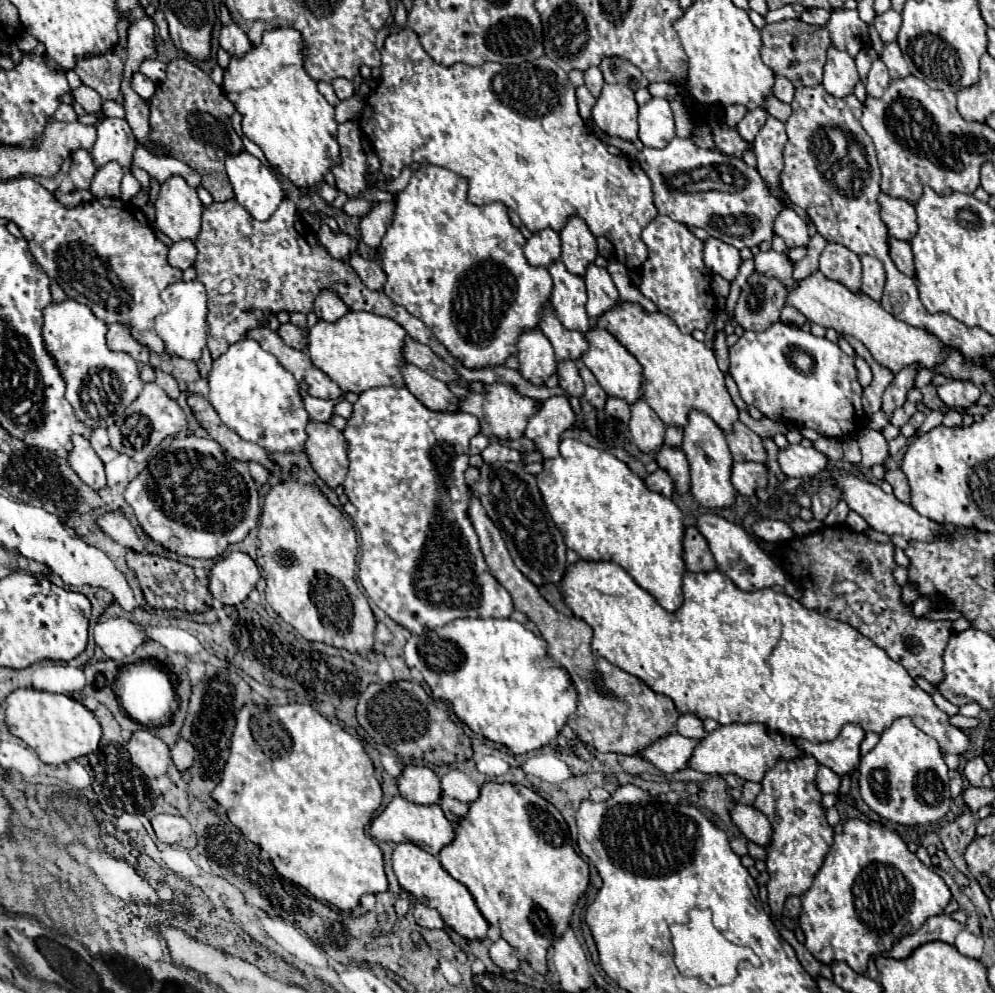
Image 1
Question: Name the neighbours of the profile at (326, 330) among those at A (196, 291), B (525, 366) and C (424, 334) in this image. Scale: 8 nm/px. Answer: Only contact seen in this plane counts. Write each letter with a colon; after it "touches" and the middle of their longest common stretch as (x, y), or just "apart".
A: apart
B: apart
C: touches (383, 316)

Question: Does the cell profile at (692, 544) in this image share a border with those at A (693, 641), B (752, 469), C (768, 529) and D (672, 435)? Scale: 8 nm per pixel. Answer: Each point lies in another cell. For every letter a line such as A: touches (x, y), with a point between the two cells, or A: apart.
A: touches (701, 572)
B: apart
C: apart
D: apart

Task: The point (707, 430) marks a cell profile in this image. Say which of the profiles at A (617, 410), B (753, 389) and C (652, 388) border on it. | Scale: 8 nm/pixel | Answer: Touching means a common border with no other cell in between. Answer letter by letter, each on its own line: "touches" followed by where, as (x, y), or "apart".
A: apart
B: apart
C: touches (708, 417)

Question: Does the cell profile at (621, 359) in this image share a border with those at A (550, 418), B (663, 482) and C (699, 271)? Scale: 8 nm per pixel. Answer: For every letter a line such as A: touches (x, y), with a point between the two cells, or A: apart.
A: apart
B: apart
C: apart

